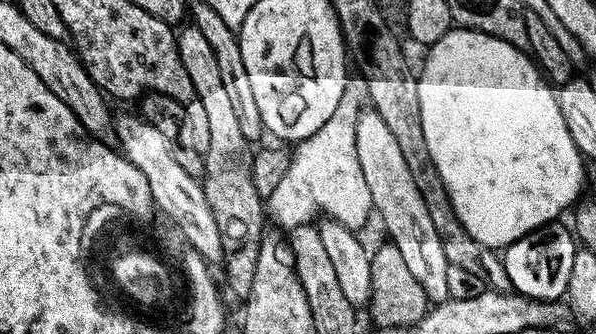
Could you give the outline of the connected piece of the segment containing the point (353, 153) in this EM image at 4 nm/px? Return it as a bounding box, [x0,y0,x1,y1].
[269,74,373,232]

